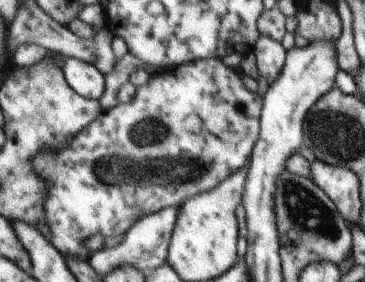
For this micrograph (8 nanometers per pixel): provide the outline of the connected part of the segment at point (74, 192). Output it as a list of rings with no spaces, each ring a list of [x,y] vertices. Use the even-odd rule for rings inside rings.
[[[206,58],[205,60],[191,62],[191,64],[183,64],[183,66],[176,69],[159,70],[148,84],[137,88],[133,101],[120,103],[116,107],[104,111],[93,124],[90,124],[85,131],[79,132],[79,135],[75,136],[73,140],[69,140],[69,144],[65,148],[61,148],[59,152],[45,150],[43,160],[50,162],[48,168],[43,169],[45,164],[39,154],[35,156],[35,160],[33,160],[35,170],[49,182],[49,196],[47,196],[46,207],[48,225],[52,231],[51,242],[57,246],[57,250],[67,260],[73,258],[73,260],[87,261],[91,253],[85,247],[84,242],[90,236],[97,234],[103,234],[105,237],[126,235],[145,216],[159,212],[164,208],[181,207],[187,200],[218,188],[225,180],[230,179],[231,176],[247,167],[247,160],[253,154],[255,143],[258,142],[261,134],[259,114],[262,114],[262,97],[259,92],[251,94],[247,90],[245,80],[243,80],[243,72],[229,68],[221,58]]]

